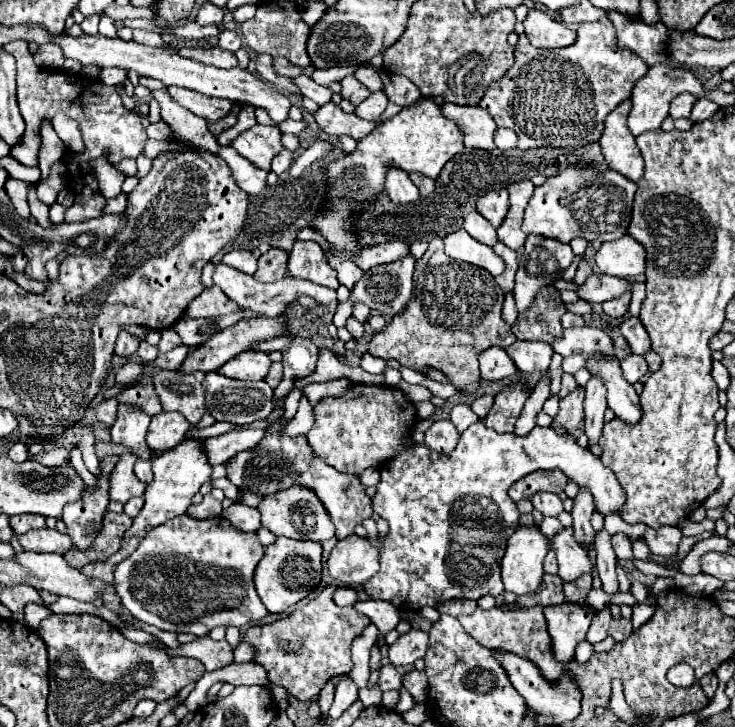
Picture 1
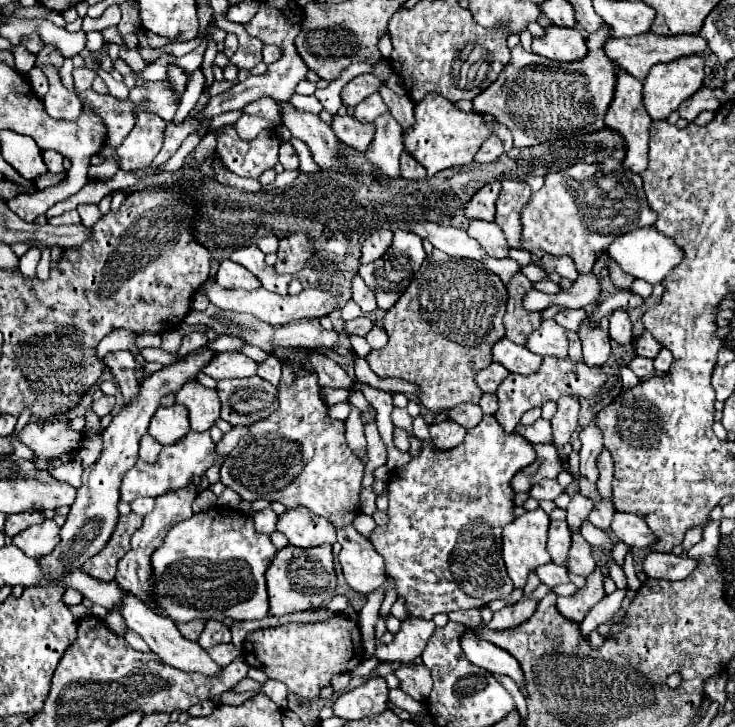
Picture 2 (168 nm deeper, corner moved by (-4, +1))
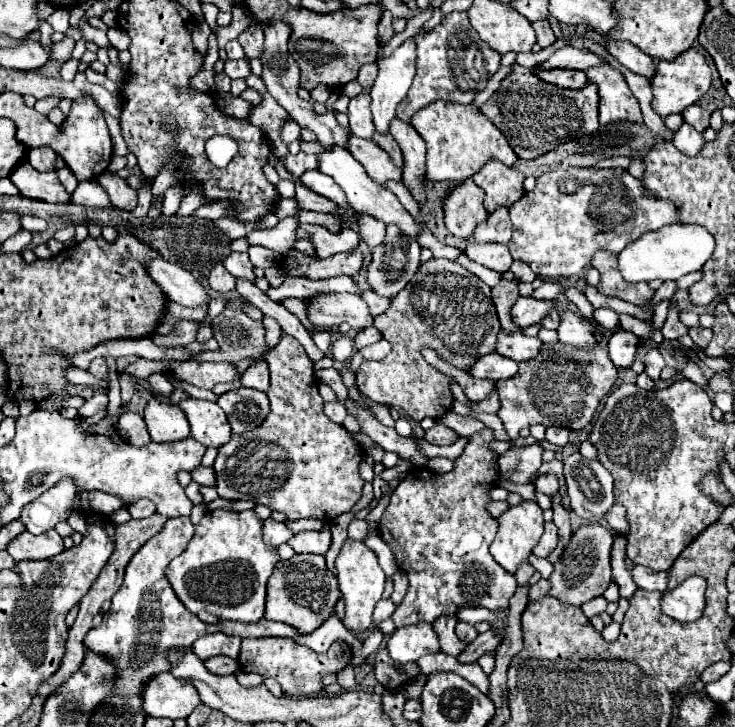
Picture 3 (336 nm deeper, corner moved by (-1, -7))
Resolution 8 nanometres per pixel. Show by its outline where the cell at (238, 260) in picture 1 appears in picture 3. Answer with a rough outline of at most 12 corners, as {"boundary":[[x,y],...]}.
{"boundary":[[231,252],[223,266],[237,278],[255,280],[247,252]]}

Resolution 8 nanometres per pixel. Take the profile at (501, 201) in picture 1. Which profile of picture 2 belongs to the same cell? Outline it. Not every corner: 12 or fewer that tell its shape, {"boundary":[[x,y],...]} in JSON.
{"boundary":[[502,184],[478,190],[464,214],[470,220],[494,220]]}

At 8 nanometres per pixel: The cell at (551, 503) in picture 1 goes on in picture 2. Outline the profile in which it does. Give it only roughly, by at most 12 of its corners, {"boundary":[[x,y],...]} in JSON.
{"boundary":[[556,480],[534,484],[534,500],[556,500],[564,490]]}

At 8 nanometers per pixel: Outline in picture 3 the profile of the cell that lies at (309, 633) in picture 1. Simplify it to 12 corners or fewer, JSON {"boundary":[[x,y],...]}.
{"boundary":[[243,638],[239,666],[275,678],[285,696],[315,696],[351,662],[291,638]]}

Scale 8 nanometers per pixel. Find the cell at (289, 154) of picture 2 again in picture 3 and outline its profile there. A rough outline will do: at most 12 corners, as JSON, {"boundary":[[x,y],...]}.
{"boundary":[[287,154],[285,166],[293,176],[319,168],[315,154]]}

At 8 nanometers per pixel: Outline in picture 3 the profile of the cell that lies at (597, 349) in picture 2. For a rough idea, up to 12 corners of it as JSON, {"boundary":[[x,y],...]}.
{"boundary":[[569,308],[559,312],[557,332],[563,344],[597,344],[589,320]]}

